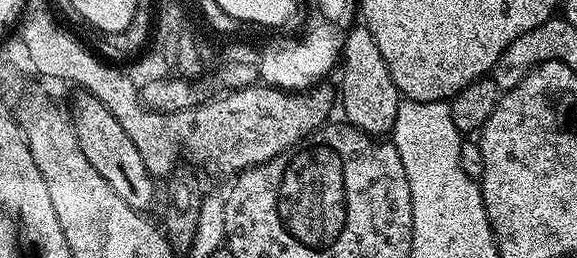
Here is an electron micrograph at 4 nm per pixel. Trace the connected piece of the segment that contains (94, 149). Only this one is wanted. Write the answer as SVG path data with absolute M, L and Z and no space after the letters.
M77 93L77 98L72 102L72 114L70 121L72 127L76 129L78 144L82 152L86 152L86 160L98 168L98 176L130 204L130 208L144 212L152 202L152 185L154 179L149 174L146 164L142 164L142 156L138 153L138 148L134 148L134 140L126 136L126 128L114 120L114 116L107 108L101 104L93 94Z

